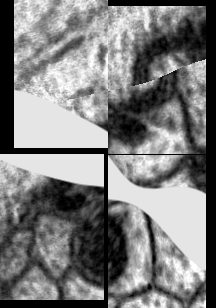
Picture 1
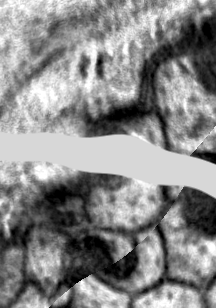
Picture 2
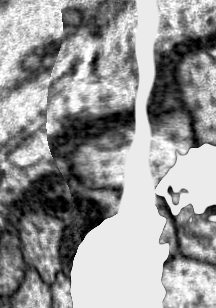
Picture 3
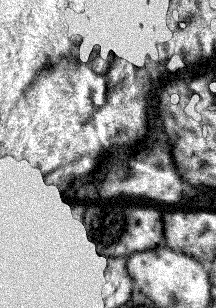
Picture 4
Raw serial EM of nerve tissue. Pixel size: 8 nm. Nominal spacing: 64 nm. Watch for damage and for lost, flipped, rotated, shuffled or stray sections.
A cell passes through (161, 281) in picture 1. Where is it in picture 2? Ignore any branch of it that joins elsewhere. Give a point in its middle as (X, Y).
(199, 230)

